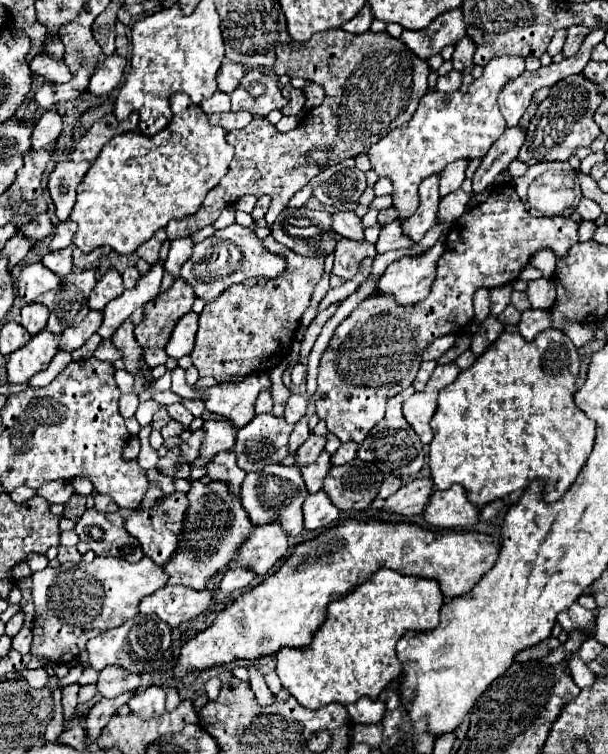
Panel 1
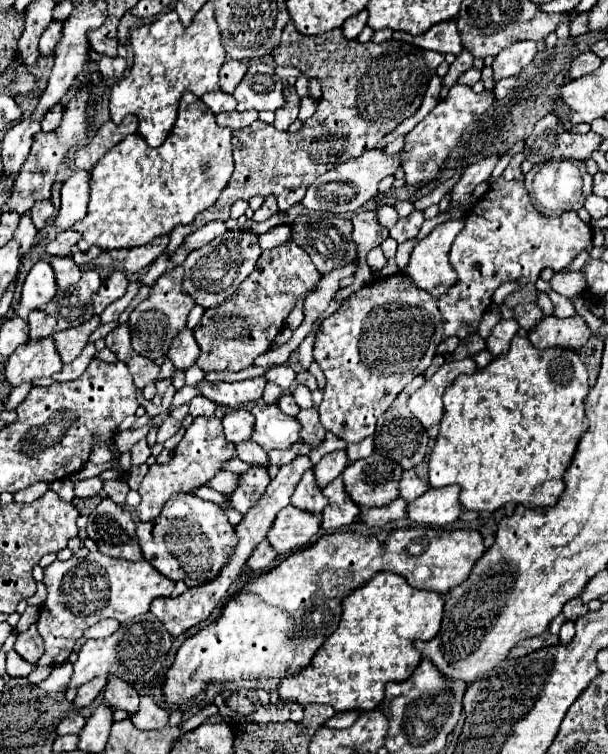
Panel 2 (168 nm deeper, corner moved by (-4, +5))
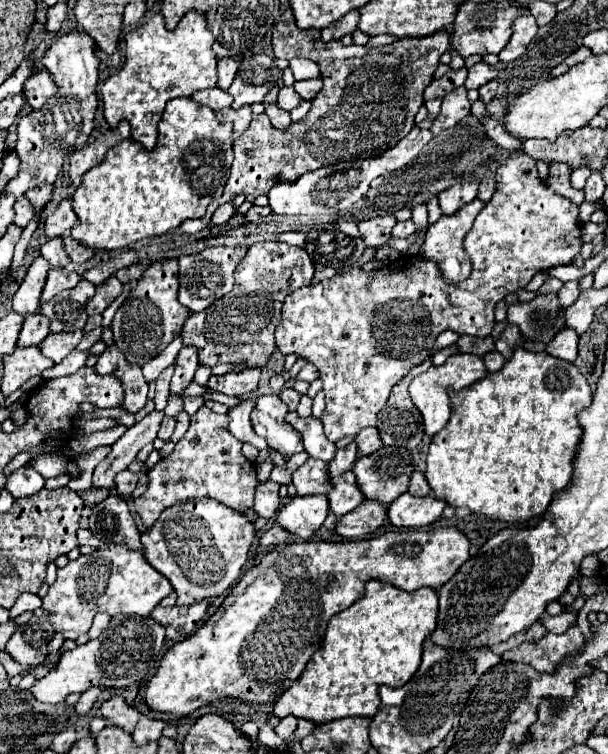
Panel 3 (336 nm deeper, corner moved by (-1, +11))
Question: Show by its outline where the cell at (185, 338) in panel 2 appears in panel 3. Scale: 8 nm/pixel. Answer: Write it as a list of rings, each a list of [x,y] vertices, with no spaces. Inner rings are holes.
[[[182,346],[174,362],[174,376],[172,376],[170,392],[180,394],[192,382],[196,368],[198,368],[198,350],[194,350],[192,346]]]

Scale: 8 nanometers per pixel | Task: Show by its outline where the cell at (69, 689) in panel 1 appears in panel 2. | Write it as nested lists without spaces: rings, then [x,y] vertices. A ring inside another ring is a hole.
[[[73,710],[73,714],[69,714],[59,726],[57,726],[57,734],[65,736],[65,734],[79,734],[85,726],[85,718],[79,716],[77,710]]]

